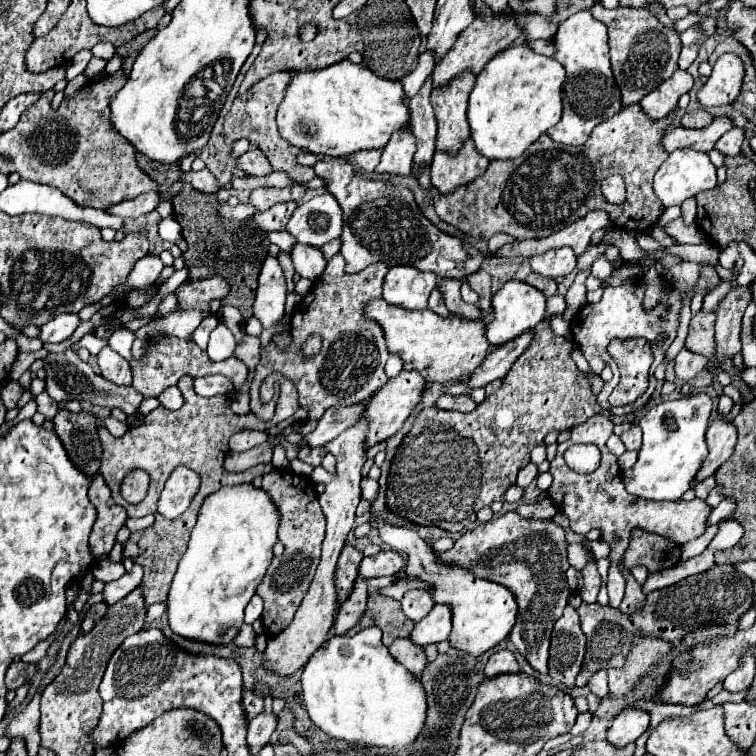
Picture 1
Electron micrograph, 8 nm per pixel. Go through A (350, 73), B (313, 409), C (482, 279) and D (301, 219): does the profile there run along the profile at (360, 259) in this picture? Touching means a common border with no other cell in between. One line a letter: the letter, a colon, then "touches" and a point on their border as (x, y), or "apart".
A: touches (332, 156)
B: touches (363, 269)
C: touches (471, 273)
D: touches (340, 209)

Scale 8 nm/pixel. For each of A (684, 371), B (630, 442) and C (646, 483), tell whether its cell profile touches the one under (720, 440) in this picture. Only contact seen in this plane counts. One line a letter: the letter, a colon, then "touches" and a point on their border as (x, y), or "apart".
A: apart
B: apart
C: touches (706, 455)

